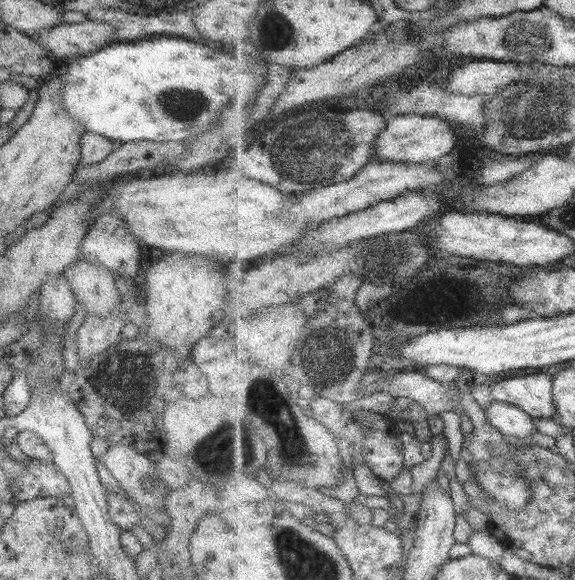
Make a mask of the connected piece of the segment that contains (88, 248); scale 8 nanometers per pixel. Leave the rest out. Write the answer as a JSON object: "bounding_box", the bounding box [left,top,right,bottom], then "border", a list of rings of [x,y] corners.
{"bounding_box":[81,215,140,276],"border":[[[100,215],[95,218],[95,222],[88,226],[85,237],[81,239],[81,257],[85,257],[90,263],[94,265],[104,266],[117,276],[133,276],[140,271],[139,245],[131,232],[127,230],[125,222],[115,215]]]}

